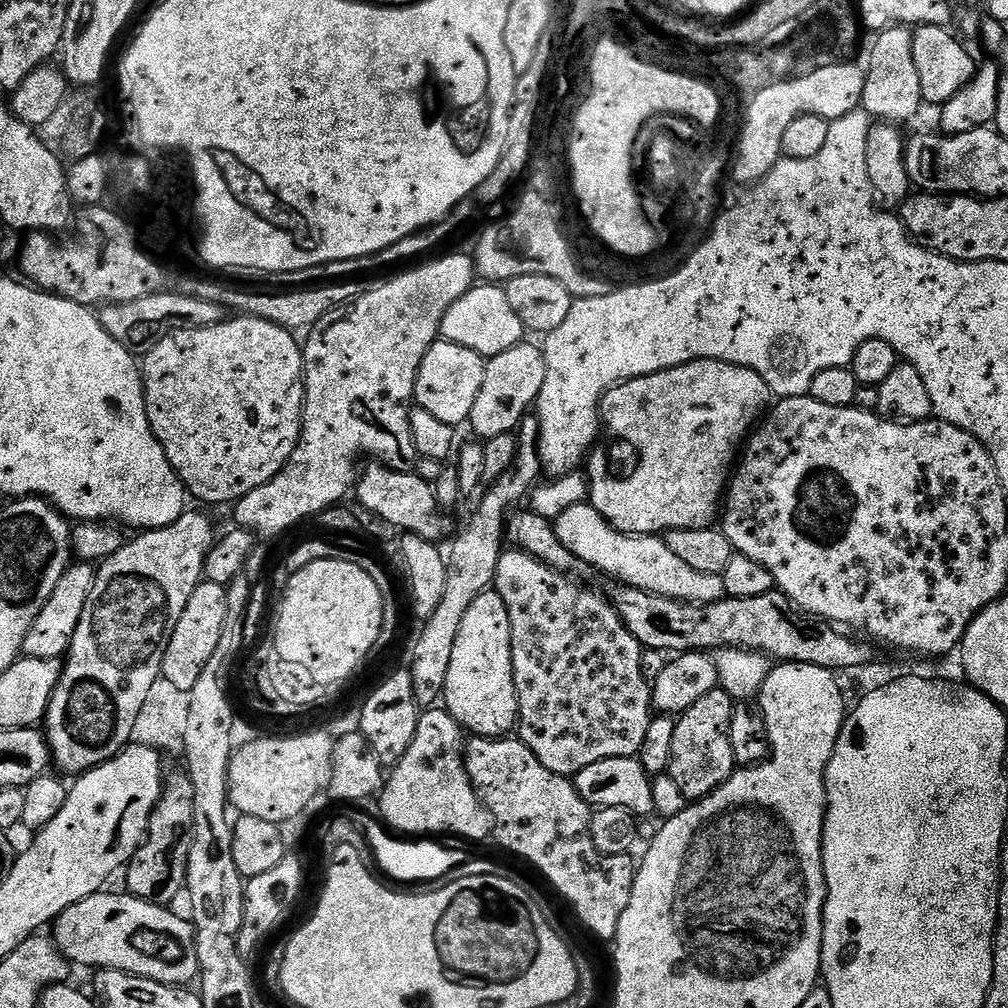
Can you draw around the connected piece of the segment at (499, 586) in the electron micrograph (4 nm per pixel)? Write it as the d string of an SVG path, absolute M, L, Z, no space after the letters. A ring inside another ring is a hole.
M505 550L498 558L498 570L494 574L494 591L506 602L506 614L510 618L510 638L512 639L512 677L518 694L520 718L518 721L518 739L530 750L534 750L538 762L546 766L546 770L554 770L554 774L575 778L586 766L594 762L602 762L606 758L639 757L642 742L645 741L646 730L654 717L652 707L652 686L642 674L642 649L640 643L630 634L622 622L622 618L614 610L612 601L603 591L595 592L592 588L583 588L583 583L569 578L563 572L556 572L546 567L538 558L519 550Z

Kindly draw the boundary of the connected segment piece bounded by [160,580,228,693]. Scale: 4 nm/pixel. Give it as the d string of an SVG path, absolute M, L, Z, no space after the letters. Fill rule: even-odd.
M209 580L201 582L194 594L190 594L190 602L186 602L186 610L182 610L182 618L178 618L178 626L174 626L174 634L170 634L168 639L160 671L166 682L176 686L179 691L192 691L194 682L198 682L202 670L206 670L206 662L210 662L210 657L222 639L222 626L226 626L227 613L227 587Z

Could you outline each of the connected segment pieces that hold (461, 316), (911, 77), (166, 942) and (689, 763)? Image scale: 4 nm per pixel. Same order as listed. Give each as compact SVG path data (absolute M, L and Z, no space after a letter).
M480 282L462 294L462 298L458 298L450 310L446 310L440 323L440 336L452 344L466 346L466 350L474 350L482 357L491 358L521 343L525 339L526 329L522 318L514 314L504 288L495 283Z
M907 27L885 28L875 33L872 49L868 52L868 64L864 73L863 111L880 122L903 126L919 114L924 104L922 86L918 83L918 70L914 67L912 32Z
M108 891L82 898L56 917L54 939L60 953L73 965L91 970L113 968L163 984L191 985L200 975L200 962L195 956L196 928L191 919L183 920L163 904Z
M717 686L702 694L702 698L698 698L698 702L690 706L690 710L679 713L673 745L670 747L672 756L666 772L674 778L674 782L678 782L685 801L701 800L703 796L709 796L736 771L738 765L734 750L730 746L730 718L733 707L732 695Z

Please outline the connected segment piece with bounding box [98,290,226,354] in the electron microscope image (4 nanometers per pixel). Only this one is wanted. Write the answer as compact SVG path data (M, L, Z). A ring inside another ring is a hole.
M161 290L153 296L138 298L138 302L109 304L99 309L100 324L114 338L114 342L133 354L147 354L162 338L178 330L202 330L206 326L220 324L226 319L225 309L214 302L206 302L197 296Z

